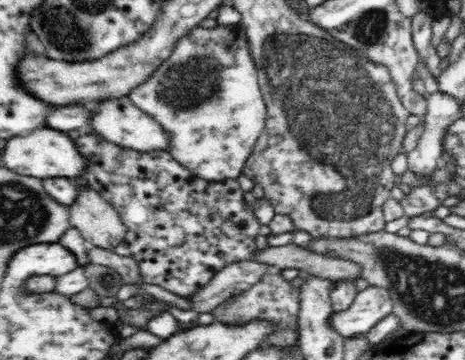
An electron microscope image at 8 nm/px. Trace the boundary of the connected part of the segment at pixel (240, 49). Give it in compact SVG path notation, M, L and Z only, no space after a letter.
M237 24L215 28L195 27L176 41L172 56L143 84L132 89L128 98L142 112L154 117L170 136L172 157L193 174L208 182L221 183L242 175L244 163L268 123L268 107L263 100L256 63L250 56L250 43Z

